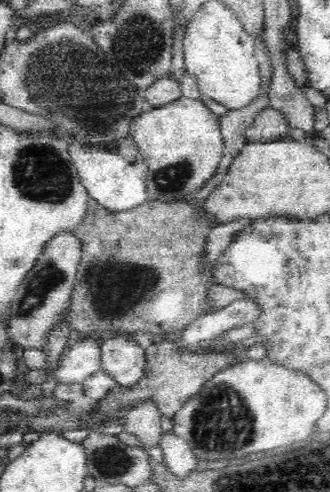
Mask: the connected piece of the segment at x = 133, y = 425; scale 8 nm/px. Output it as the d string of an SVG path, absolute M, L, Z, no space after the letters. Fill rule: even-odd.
M152 398L140 400L128 410L126 431L130 432L145 445L159 445L163 434L161 426L162 410Z

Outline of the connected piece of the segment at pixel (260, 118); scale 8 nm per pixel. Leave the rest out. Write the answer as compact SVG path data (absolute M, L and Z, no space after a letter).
M268 107L262 109L245 130L245 140L248 143L268 143L286 141L289 139L291 126L279 110Z

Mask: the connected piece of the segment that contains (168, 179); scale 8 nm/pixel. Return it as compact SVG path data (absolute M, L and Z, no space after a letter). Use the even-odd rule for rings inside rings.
M184 96L137 116L131 124L129 139L136 144L138 156L148 166L146 199L162 203L180 203L191 199L217 175L224 150L216 114L201 100Z

